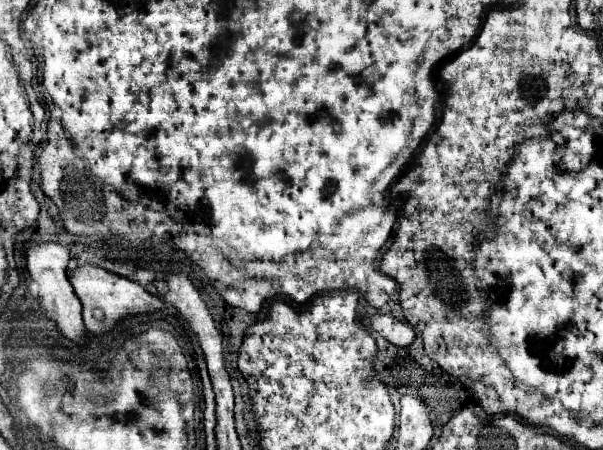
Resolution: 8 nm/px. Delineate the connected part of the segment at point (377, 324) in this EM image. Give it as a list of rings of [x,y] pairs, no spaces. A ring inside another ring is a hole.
[[[372,315],[368,317],[368,325],[396,347],[406,347],[414,341],[414,329],[394,315]]]

